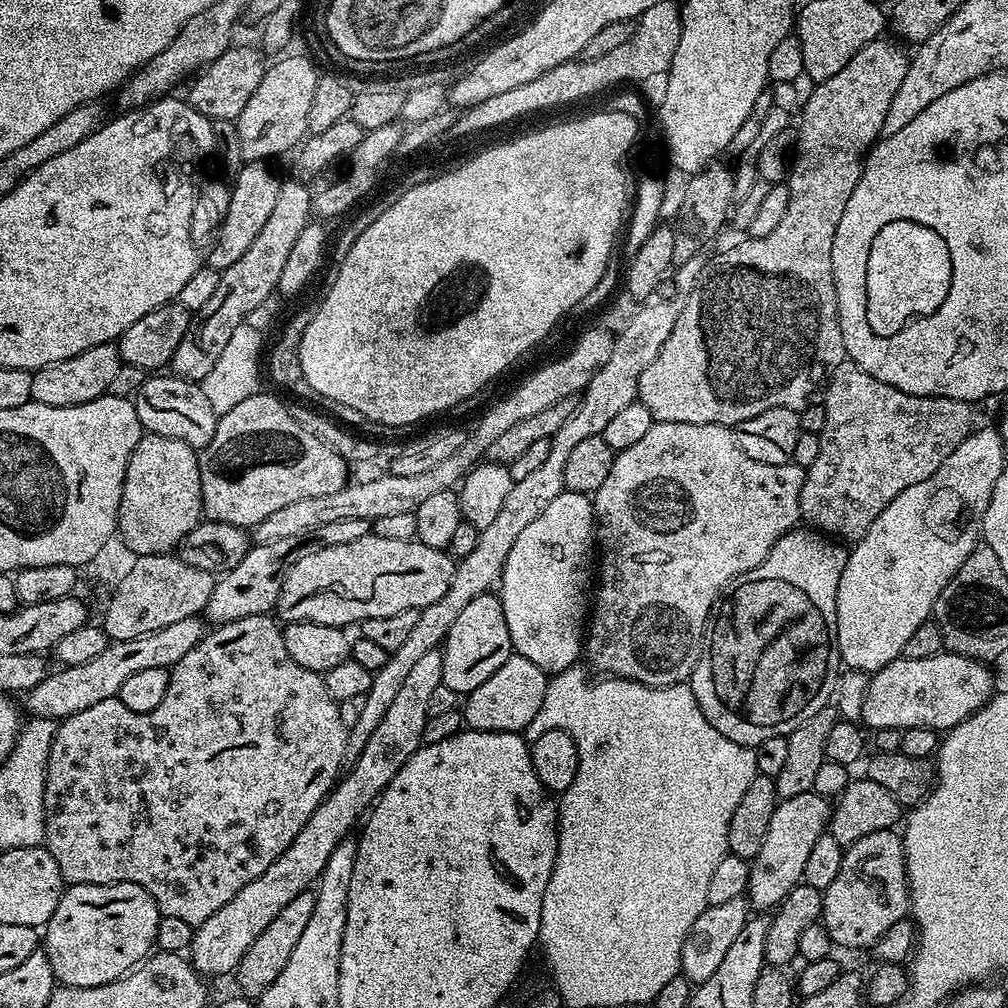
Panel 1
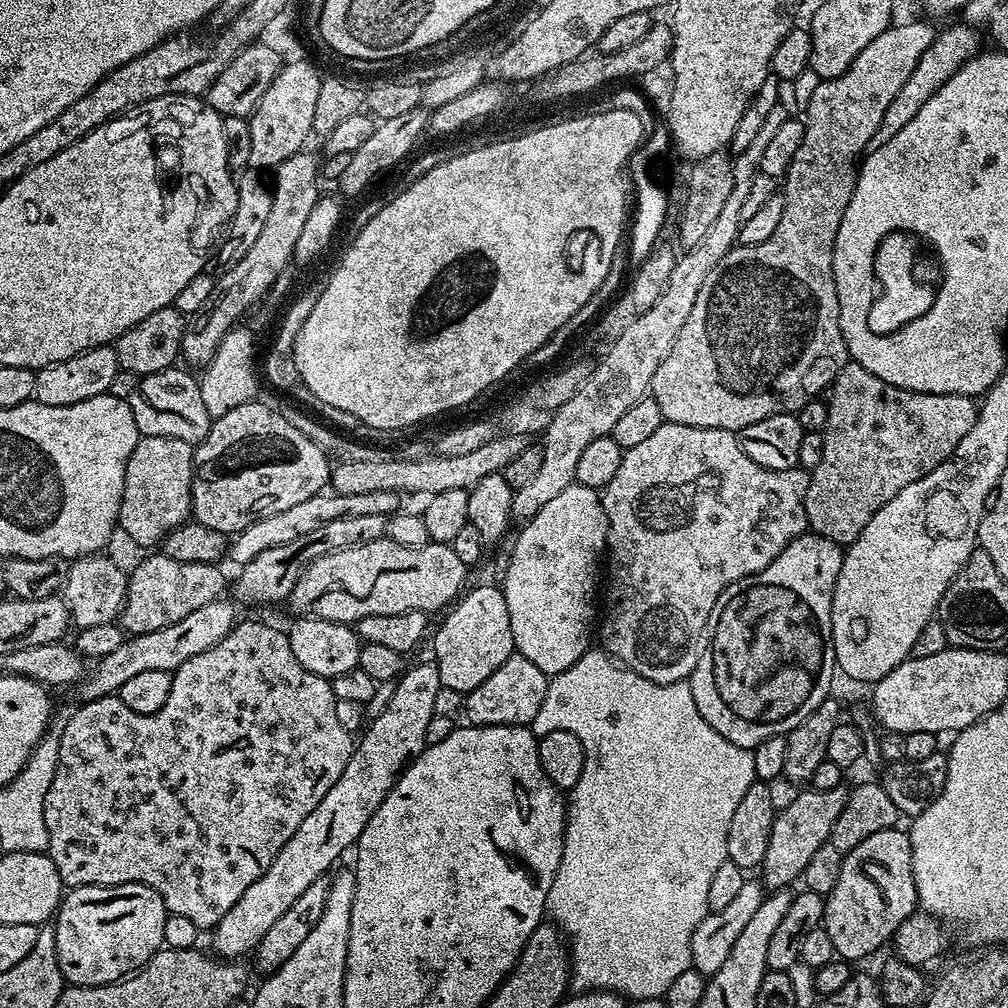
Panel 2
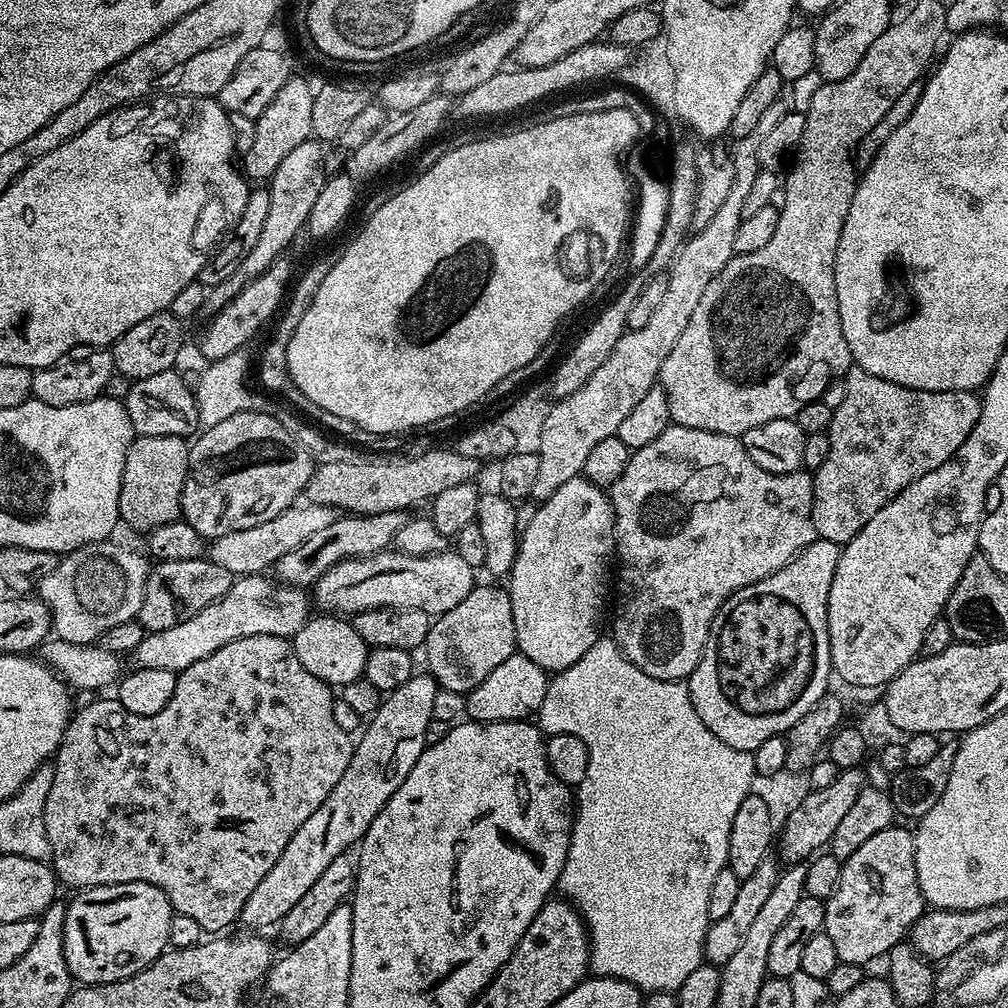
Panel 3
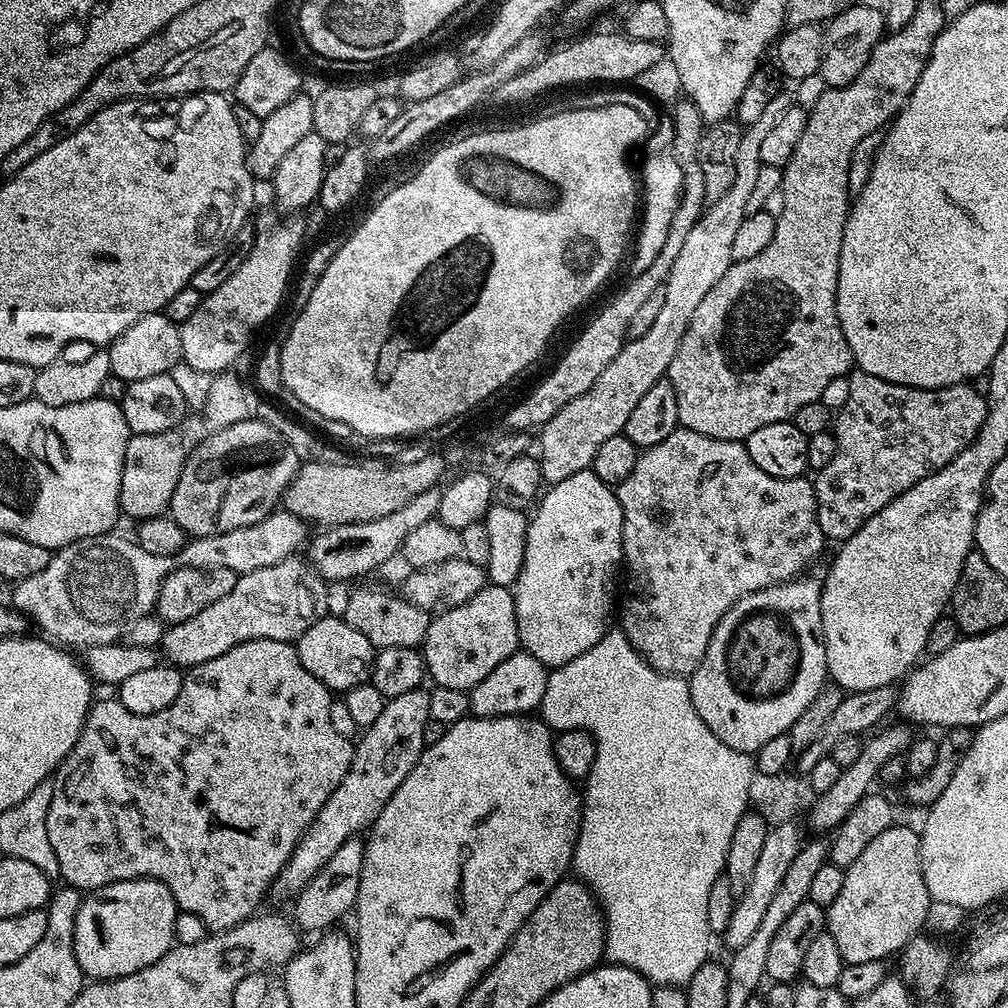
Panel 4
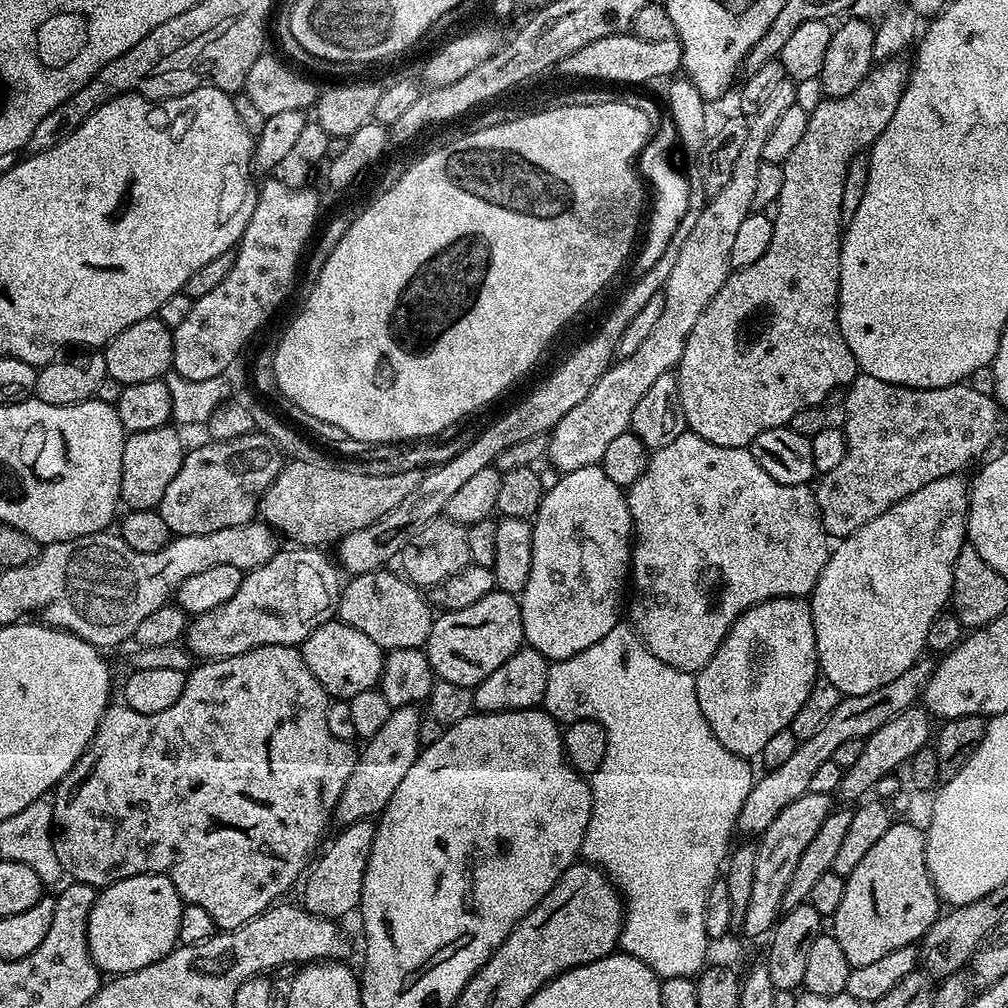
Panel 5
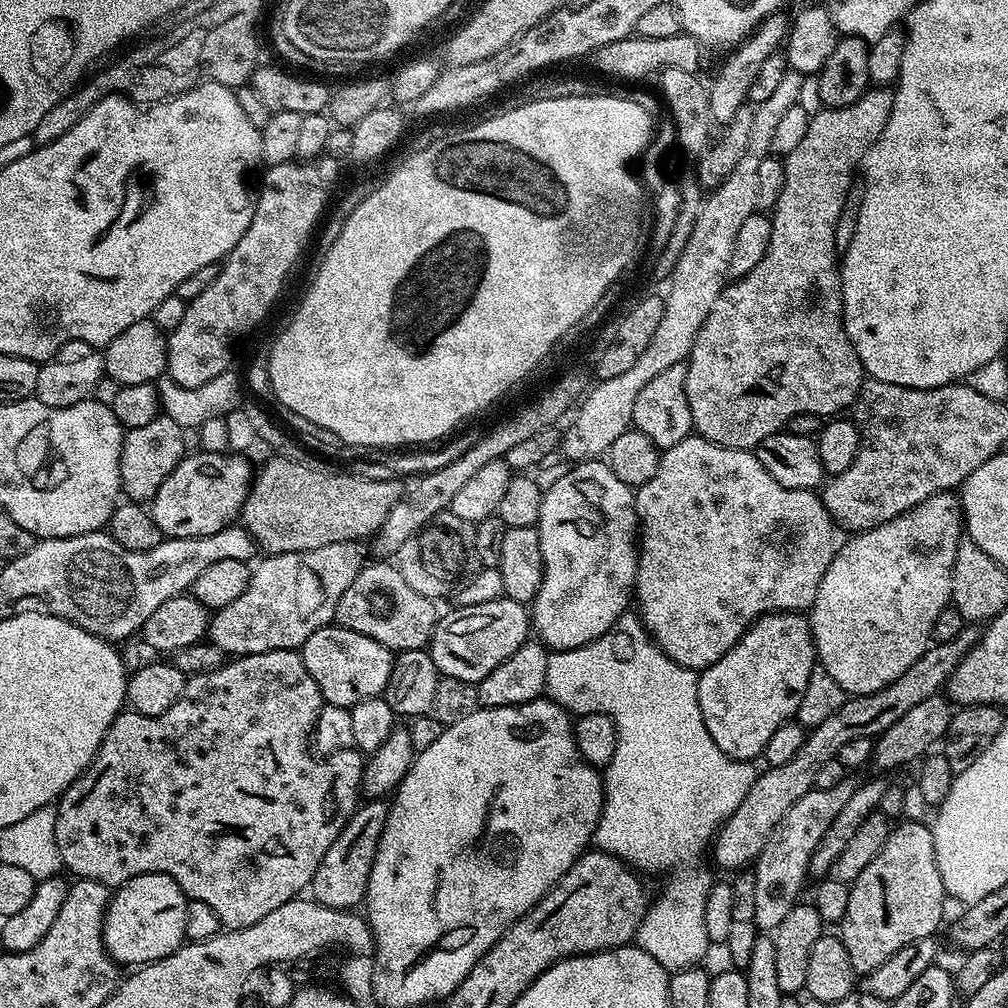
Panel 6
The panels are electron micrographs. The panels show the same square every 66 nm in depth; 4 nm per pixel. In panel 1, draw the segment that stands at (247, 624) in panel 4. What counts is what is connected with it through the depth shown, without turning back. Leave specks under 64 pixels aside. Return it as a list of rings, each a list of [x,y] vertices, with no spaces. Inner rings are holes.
[[[191,616],[182,618],[182,622],[173,622],[162,630],[142,634],[139,638],[113,640],[106,650],[102,650],[102,654],[98,654],[98,658],[90,658],[90,662],[82,662],[82,666],[61,667],[51,671],[42,682],[38,682],[38,686],[23,693],[23,707],[28,707],[33,717],[41,716],[59,722],[70,714],[78,714],[78,710],[87,710],[98,702],[106,702],[106,698],[119,697],[120,687],[126,678],[131,678],[141,670],[171,669],[189,650],[194,650],[194,646],[198,646],[200,639],[206,635],[203,623],[205,621],[200,616]]]

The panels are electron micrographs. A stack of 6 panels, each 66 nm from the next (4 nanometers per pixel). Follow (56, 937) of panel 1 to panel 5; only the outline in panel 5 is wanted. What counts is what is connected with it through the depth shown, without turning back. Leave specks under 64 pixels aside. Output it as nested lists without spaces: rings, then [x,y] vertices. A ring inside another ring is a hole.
[[[159,872],[131,876],[99,889],[86,926],[90,958],[101,973],[113,977],[158,962],[177,947],[178,922],[184,905],[174,882]]]

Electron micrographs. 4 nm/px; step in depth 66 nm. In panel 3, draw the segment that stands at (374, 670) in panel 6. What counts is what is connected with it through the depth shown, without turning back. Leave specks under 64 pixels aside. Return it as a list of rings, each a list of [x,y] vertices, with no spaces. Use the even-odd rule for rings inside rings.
[[[340,614],[316,615],[290,638],[294,654],[298,654],[298,662],[302,662],[314,678],[329,686],[343,686],[361,679],[370,646],[358,635],[358,630],[354,630],[351,619]]]

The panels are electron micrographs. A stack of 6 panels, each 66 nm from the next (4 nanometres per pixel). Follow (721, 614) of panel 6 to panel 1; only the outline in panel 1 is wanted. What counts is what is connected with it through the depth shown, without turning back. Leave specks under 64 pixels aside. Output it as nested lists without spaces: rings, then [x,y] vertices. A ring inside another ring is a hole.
[[[656,422],[653,423],[652,429],[639,440],[634,446],[626,446],[626,450],[615,453],[612,458],[612,465],[610,466],[610,474],[606,474],[606,479],[602,481],[602,486],[598,486],[598,490],[594,493],[594,507],[596,510],[596,526],[598,529],[598,580],[600,576],[600,585],[595,585],[594,588],[594,603],[590,608],[590,623],[586,628],[586,660],[593,669],[597,668],[597,673],[607,674],[612,678],[619,678],[621,680],[633,680],[634,682],[642,682],[649,684],[655,688],[662,686],[670,686],[671,684],[685,683],[691,677],[692,672],[696,668],[696,663],[700,660],[702,645],[706,635],[706,625],[708,617],[712,615],[712,608],[715,606],[717,600],[720,599],[720,593],[744,572],[749,572],[758,567],[759,564],[765,560],[770,554],[770,550],[774,546],[774,542],[778,542],[778,538],[782,538],[786,533],[791,532],[793,528],[801,523],[802,517],[800,515],[800,495],[802,494],[802,482],[806,475],[805,469],[798,467],[798,465],[791,462],[787,464],[767,464],[766,462],[758,462],[754,458],[750,458],[750,454],[746,454],[742,450],[742,446],[738,446],[736,441],[735,431],[727,424],[691,424],[690,422]]]

